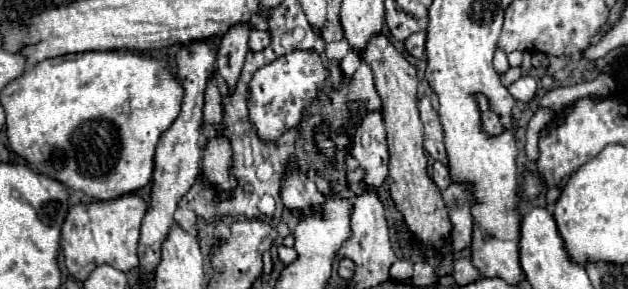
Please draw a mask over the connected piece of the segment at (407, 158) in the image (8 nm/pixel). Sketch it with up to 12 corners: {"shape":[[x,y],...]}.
{"shape":[[387,37],[365,63],[383,103],[391,197],[441,249],[451,221],[427,175],[417,75]]}

